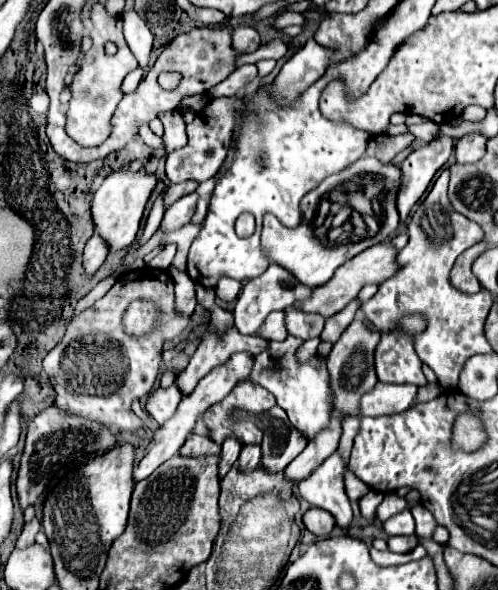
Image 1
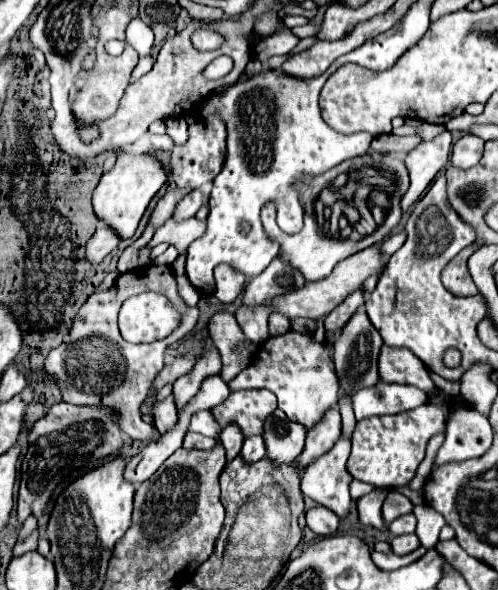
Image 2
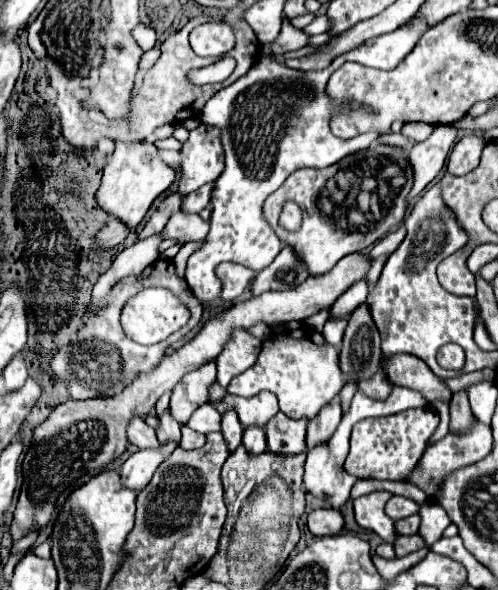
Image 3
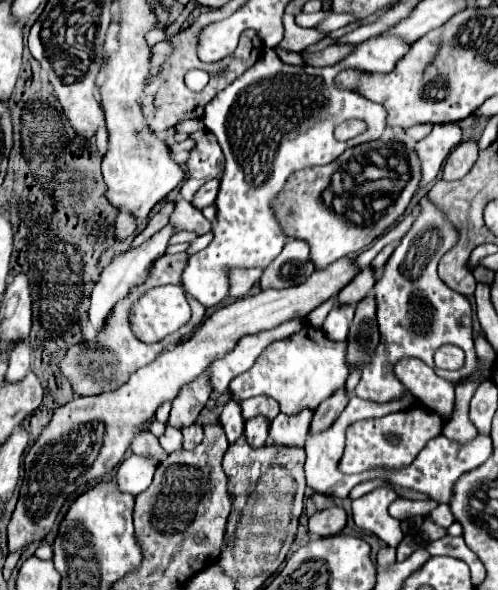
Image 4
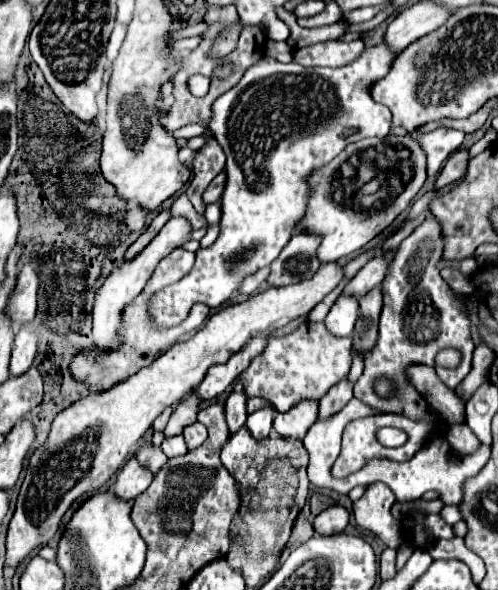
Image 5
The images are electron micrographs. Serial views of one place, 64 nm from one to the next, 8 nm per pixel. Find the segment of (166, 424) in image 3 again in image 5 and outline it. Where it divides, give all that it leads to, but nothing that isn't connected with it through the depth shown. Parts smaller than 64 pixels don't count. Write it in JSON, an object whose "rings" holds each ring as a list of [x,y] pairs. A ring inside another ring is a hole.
{"rings":[[[172,436],[162,442],[162,450],[168,458],[172,458],[172,456],[182,456],[188,448],[184,444],[184,436]]]}

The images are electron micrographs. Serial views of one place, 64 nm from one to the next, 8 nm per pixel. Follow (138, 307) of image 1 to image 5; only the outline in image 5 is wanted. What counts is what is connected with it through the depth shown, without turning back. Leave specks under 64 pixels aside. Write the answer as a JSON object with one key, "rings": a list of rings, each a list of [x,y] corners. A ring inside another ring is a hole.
{"rings":[[[386,42],[366,46],[356,60],[340,68],[304,68],[296,62],[282,64],[272,56],[262,56],[254,66],[244,72],[242,80],[234,88],[224,92],[212,104],[208,130],[214,134],[226,154],[226,186],[220,198],[220,234],[212,246],[196,252],[196,262],[188,276],[184,276],[176,284],[166,286],[150,298],[148,316],[156,326],[172,328],[180,324],[188,316],[188,310],[194,302],[218,308],[220,304],[236,296],[242,278],[254,274],[264,266],[270,266],[292,238],[296,220],[304,216],[308,200],[306,178],[312,174],[312,170],[326,166],[350,142],[358,142],[368,136],[388,136],[392,114],[386,106],[372,100],[370,86],[390,72],[394,56],[396,52],[392,52]],[[346,128],[356,128],[356,134],[352,134],[350,138],[340,138]]]}

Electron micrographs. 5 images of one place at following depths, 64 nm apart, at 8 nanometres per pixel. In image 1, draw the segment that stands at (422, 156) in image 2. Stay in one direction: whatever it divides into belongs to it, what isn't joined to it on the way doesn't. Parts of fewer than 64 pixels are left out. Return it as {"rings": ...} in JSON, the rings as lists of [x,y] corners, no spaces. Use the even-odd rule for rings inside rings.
{"rings":[[[440,138],[438,142],[430,142],[414,150],[400,164],[402,184],[396,194],[396,208],[402,222],[410,216],[414,204],[422,198],[434,174],[448,162],[452,150],[454,150],[454,138]]]}

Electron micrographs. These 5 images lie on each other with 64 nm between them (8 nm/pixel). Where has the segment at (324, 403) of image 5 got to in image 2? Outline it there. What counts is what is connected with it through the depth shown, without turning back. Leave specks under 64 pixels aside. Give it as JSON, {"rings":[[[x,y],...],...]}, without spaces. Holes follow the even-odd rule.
{"rings":[[[332,408],[324,414],[324,420],[320,420],[320,424],[316,424],[316,428],[308,430],[306,446],[304,446],[302,454],[294,460],[298,470],[304,472],[306,466],[312,464],[318,456],[332,450],[332,446],[336,444],[338,438],[340,438],[340,412],[336,408]]]}

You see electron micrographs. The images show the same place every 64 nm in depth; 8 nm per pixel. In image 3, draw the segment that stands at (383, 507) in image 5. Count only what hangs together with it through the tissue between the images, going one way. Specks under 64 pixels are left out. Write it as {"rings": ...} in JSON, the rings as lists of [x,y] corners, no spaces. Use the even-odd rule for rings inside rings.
{"rings":[[[372,492],[366,496],[360,496],[354,500],[354,512],[356,512],[356,522],[362,528],[374,530],[382,540],[394,542],[396,540],[396,530],[394,530],[394,520],[390,520],[384,514],[384,506],[392,494],[390,492]]]}

